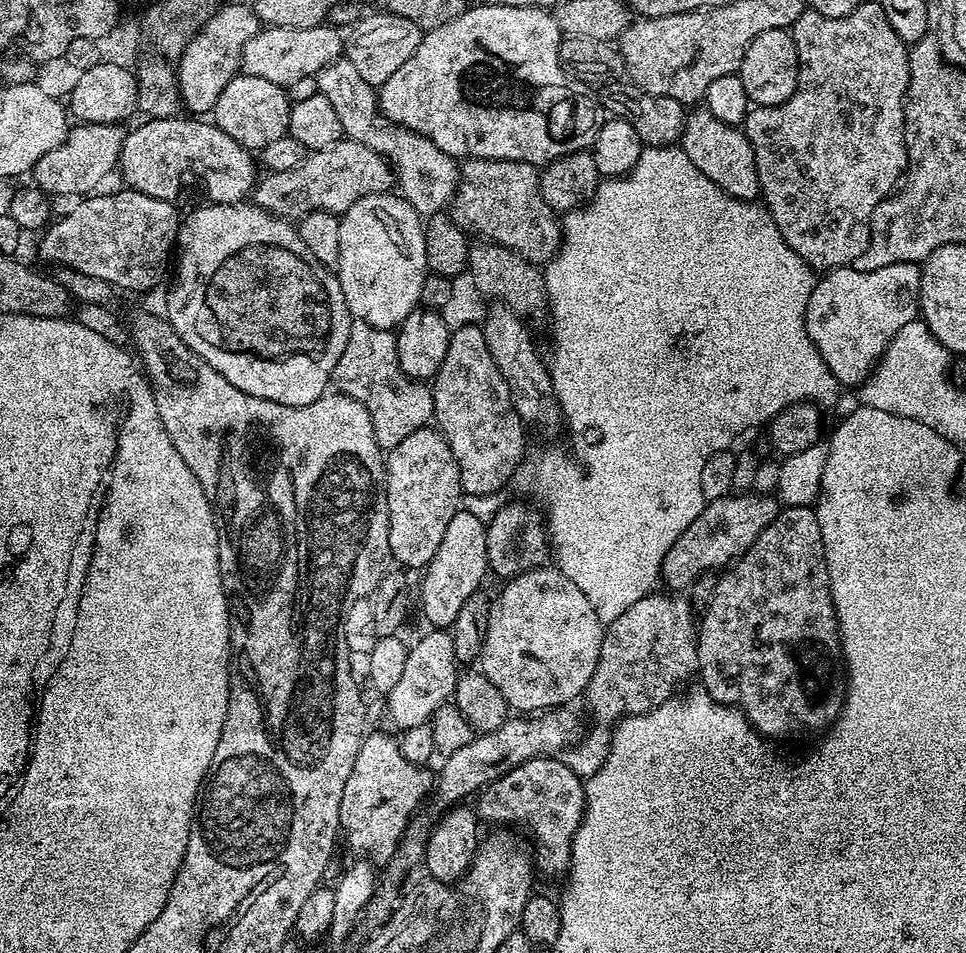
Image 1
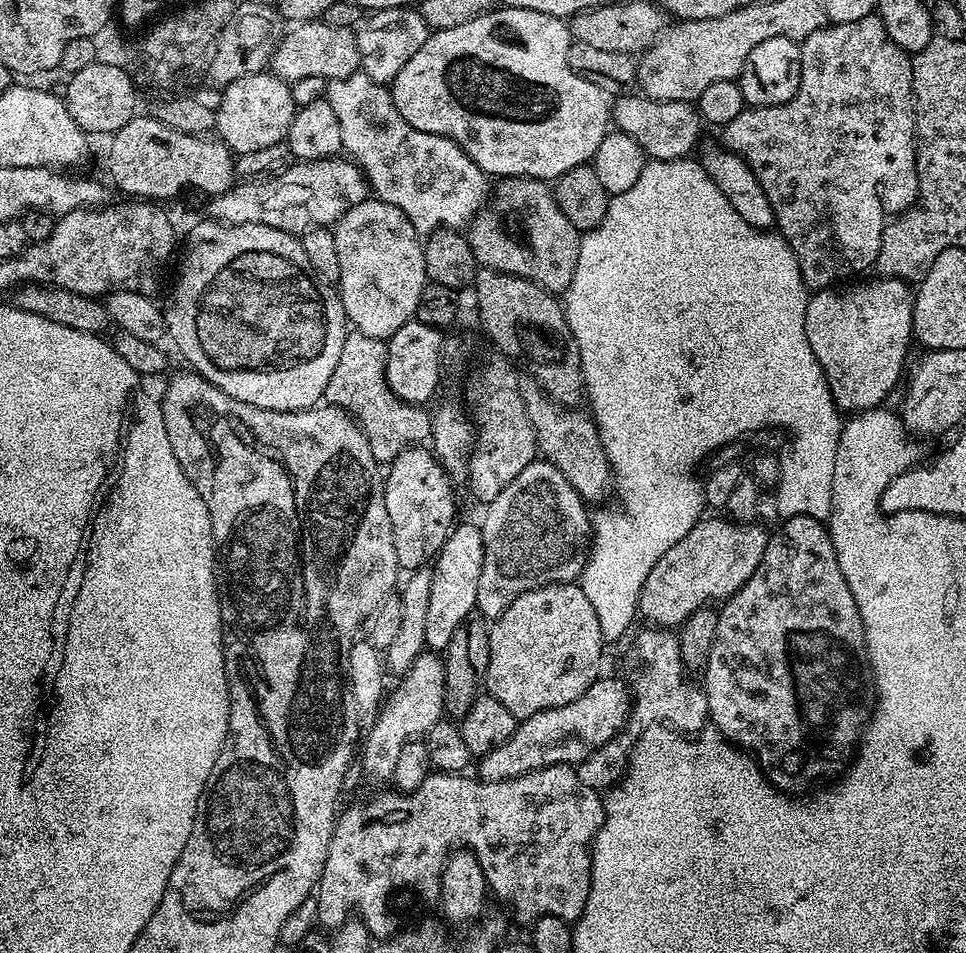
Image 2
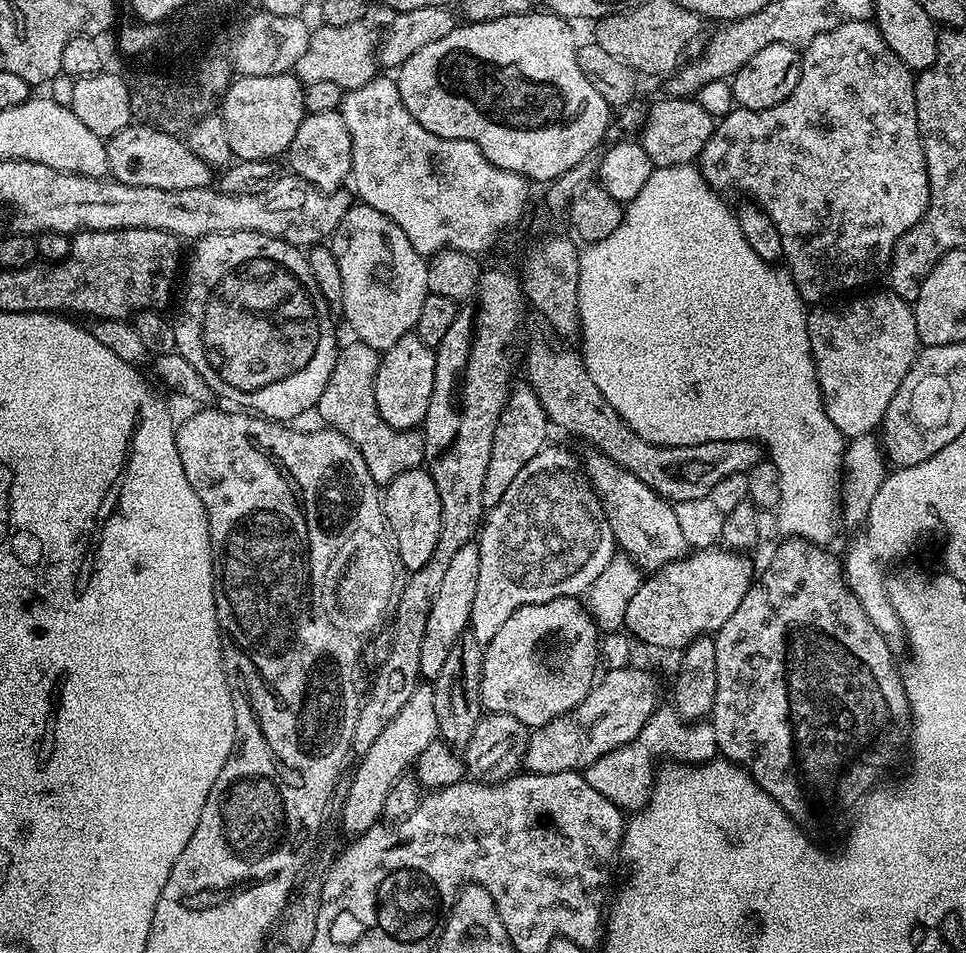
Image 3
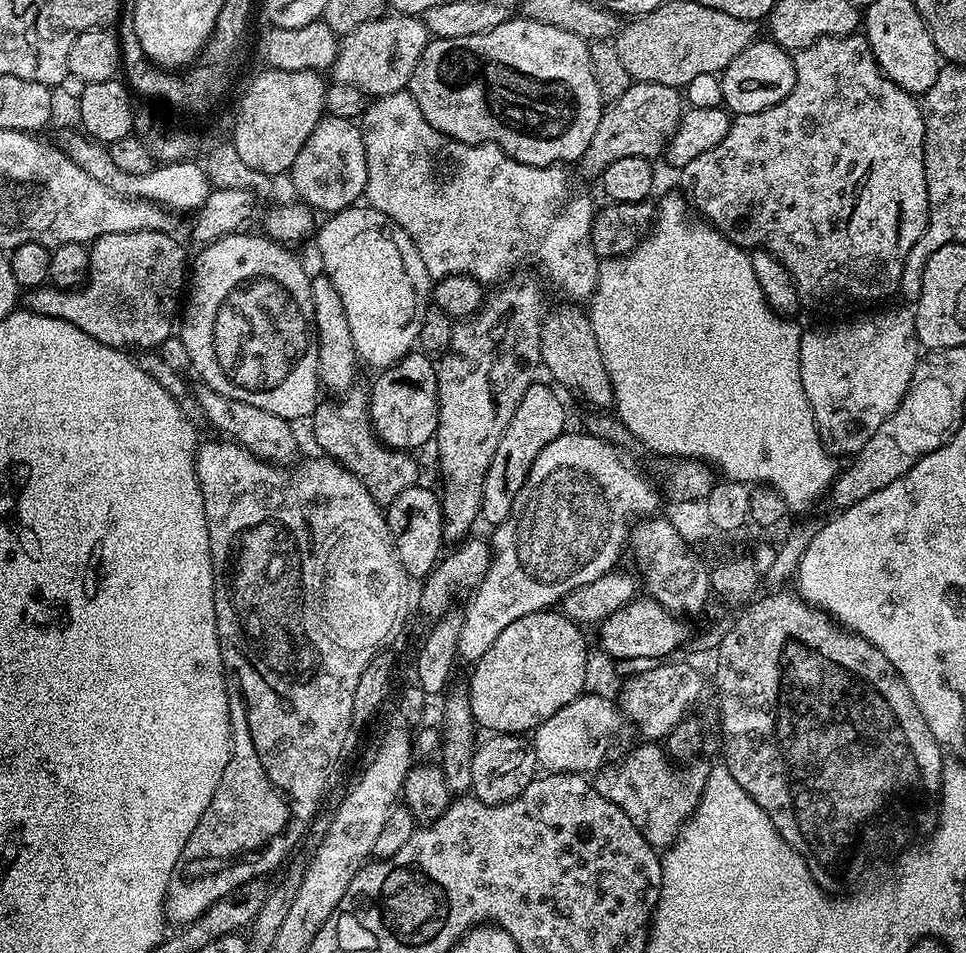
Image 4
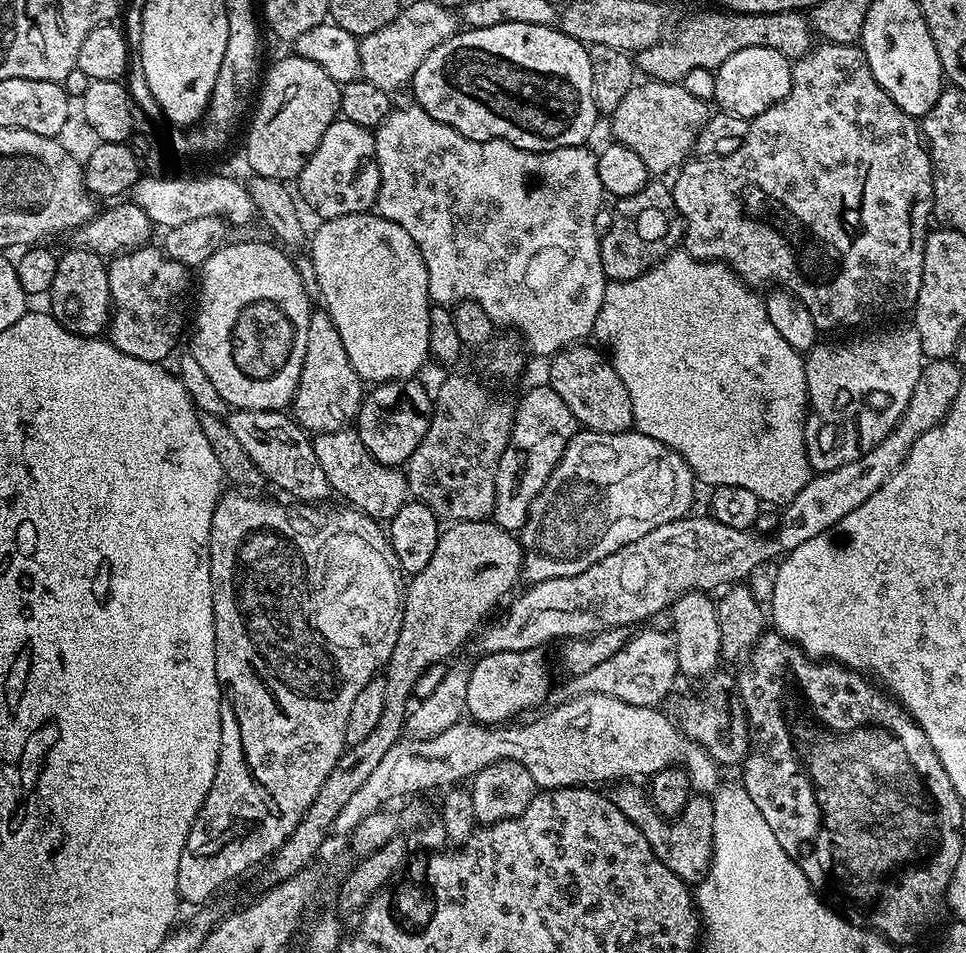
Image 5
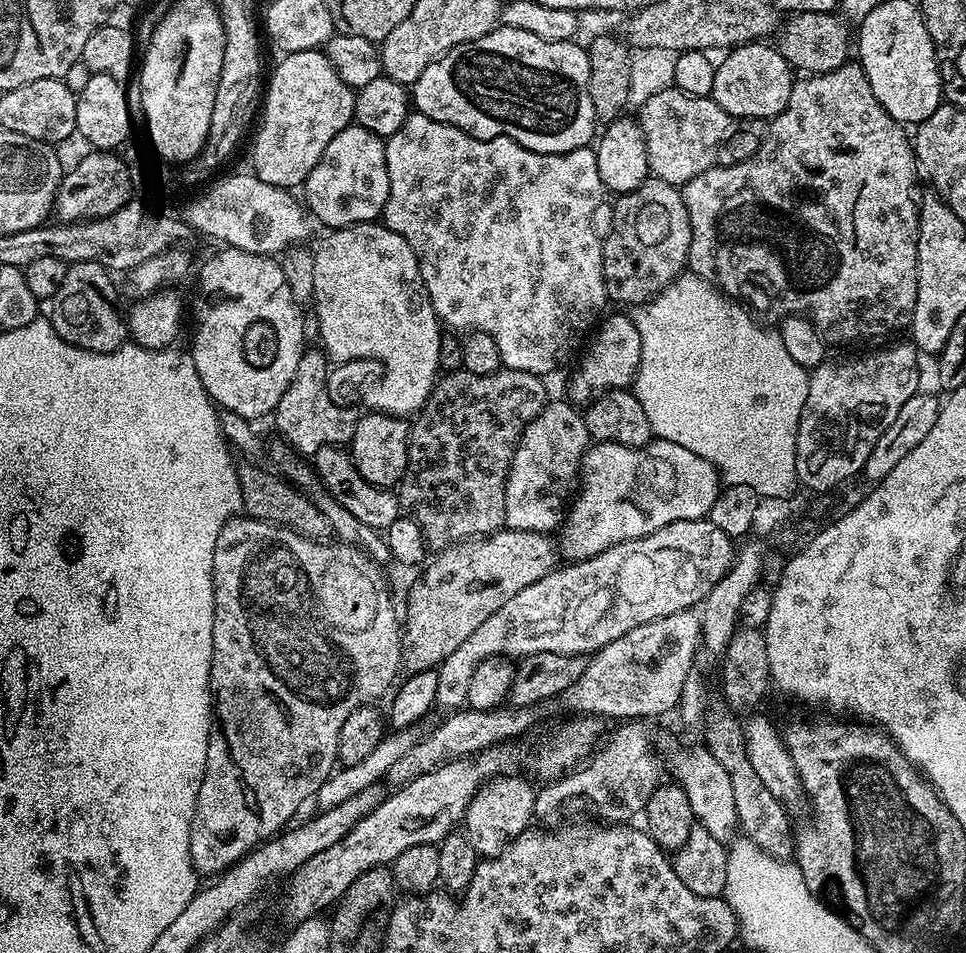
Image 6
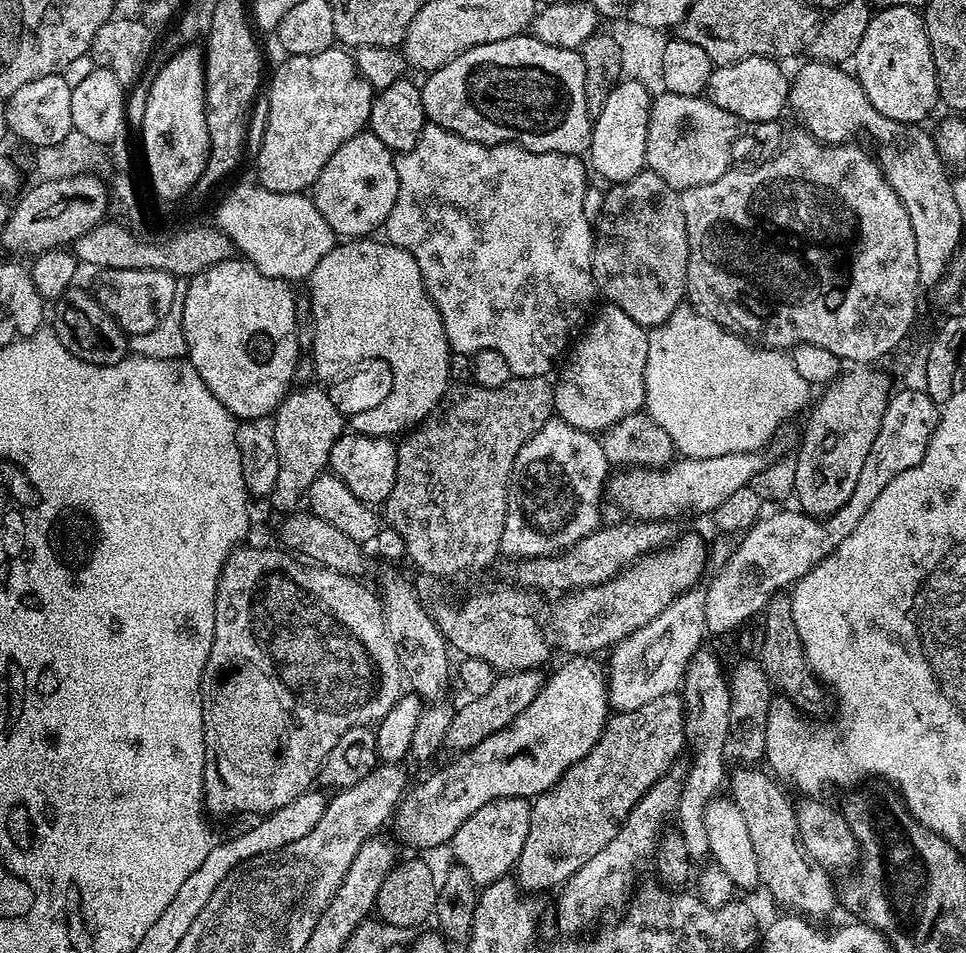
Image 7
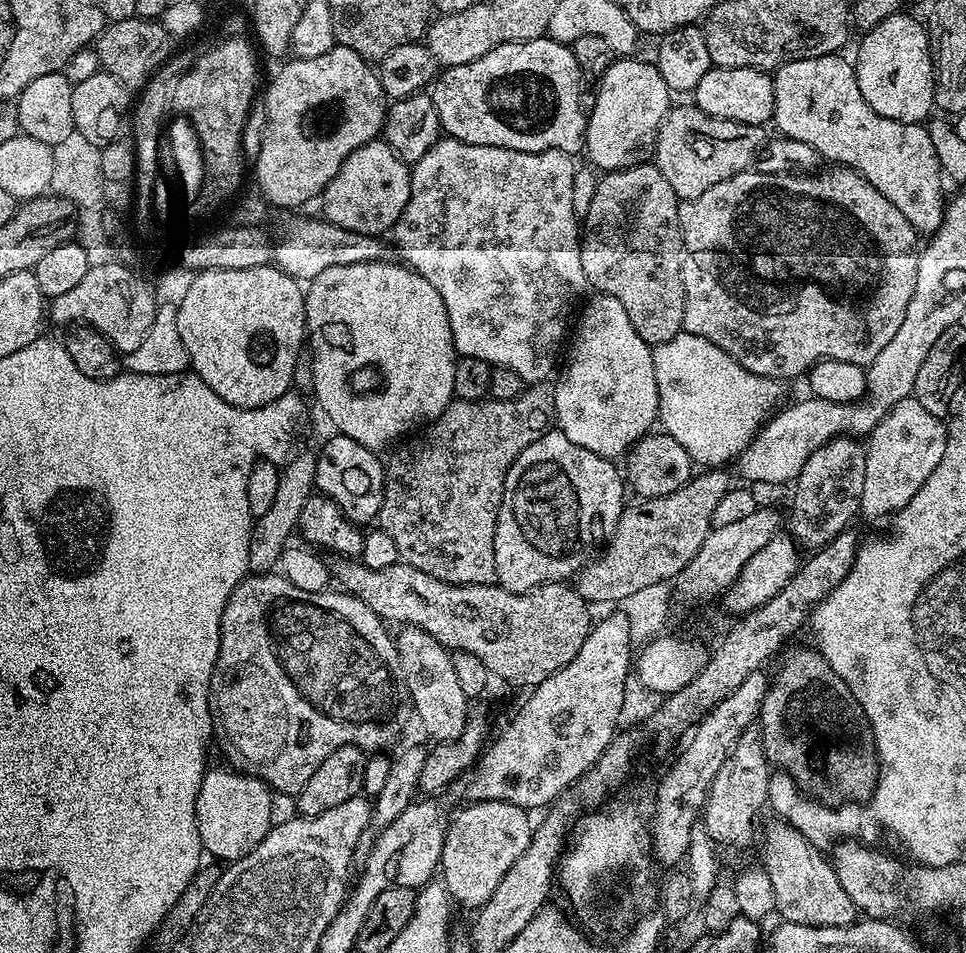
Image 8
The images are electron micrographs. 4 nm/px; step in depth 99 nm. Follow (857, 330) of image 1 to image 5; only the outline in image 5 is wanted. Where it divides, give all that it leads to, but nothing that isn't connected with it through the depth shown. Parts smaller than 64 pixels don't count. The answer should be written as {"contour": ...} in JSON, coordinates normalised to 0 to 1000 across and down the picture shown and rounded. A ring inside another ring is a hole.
{"contour":[[[947,342],[903,348],[875,361],[846,359],[832,374],[836,402],[832,467],[842,496],[876,489],[908,469],[939,429],[958,383]]]}

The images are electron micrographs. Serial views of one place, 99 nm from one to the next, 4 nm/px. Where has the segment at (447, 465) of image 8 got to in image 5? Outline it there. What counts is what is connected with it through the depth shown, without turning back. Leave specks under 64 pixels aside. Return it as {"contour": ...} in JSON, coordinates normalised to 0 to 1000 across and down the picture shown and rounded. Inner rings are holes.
{"contour":[[[464,395],[449,411],[445,447],[433,464],[433,472],[420,488],[422,515],[435,525],[452,544],[460,548],[474,546],[504,546],[508,542],[513,522],[513,498],[520,472],[524,472],[532,447],[534,424],[518,411],[508,411],[497,399],[489,395]]]}

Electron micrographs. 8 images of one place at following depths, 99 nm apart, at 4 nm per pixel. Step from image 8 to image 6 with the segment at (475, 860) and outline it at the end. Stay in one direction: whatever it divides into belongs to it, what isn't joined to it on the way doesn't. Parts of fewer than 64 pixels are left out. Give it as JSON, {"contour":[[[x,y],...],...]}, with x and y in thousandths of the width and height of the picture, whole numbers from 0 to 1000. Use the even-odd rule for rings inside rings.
{"contour":[[[535,812],[514,814],[493,832],[478,861],[479,872],[491,888],[494,899],[513,898],[533,877],[546,873],[553,860],[556,828]]]}

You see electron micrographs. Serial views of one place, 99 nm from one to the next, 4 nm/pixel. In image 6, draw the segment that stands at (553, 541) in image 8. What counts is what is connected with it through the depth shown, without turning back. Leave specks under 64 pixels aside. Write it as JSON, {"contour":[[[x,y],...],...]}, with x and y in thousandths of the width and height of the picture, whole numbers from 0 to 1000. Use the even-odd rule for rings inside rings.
{"contour":[[[584,418],[568,419],[557,439],[545,447],[534,469],[524,502],[523,551],[532,556],[575,559],[584,548],[610,469],[611,459],[601,429]]]}

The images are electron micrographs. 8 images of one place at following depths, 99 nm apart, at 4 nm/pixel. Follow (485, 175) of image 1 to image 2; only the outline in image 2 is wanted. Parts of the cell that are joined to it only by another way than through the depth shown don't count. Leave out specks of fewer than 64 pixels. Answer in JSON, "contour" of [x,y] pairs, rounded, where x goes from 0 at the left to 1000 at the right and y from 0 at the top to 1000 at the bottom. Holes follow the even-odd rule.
{"contour":[[[523,185],[514,193],[503,220],[494,222],[482,240],[494,278],[539,290],[572,308],[583,307],[592,295],[594,279],[598,279],[601,244],[582,225],[572,198],[564,190]]]}

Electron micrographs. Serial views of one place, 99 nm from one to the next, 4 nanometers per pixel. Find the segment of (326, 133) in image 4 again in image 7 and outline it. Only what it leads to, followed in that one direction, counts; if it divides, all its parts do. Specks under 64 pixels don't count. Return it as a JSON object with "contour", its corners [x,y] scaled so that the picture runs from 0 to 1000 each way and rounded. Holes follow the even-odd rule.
{"contour":[[[384,136],[372,139],[366,145],[354,149],[342,170],[333,174],[333,183],[329,183],[321,205],[349,249],[384,249],[388,239],[396,240],[412,208],[410,164]]]}

